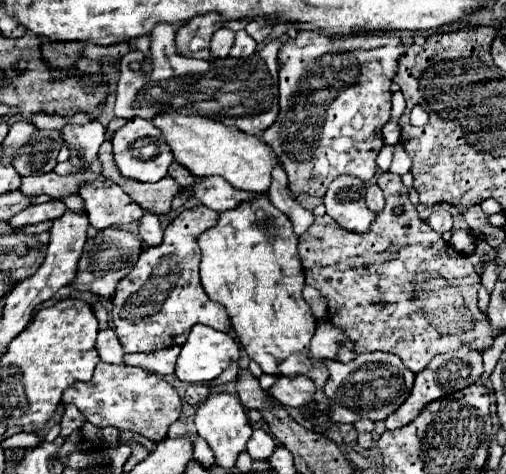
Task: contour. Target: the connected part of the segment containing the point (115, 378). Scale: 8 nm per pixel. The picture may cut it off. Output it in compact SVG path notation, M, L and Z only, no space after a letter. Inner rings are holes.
M98 363L90 381L76 381L74 385L70 385L68 391L64 391L62 401L76 405L84 413L84 417L100 429L112 425L120 431L138 433L154 443L162 443L166 439L168 427L180 417L182 409L182 401L176 389L156 373L140 367L108 363Z

